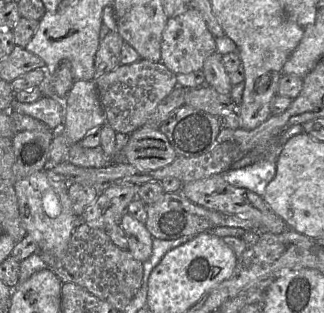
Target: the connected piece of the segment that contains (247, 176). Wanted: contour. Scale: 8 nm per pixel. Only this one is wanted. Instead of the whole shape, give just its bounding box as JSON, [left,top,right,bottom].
[223,161,276,197]

